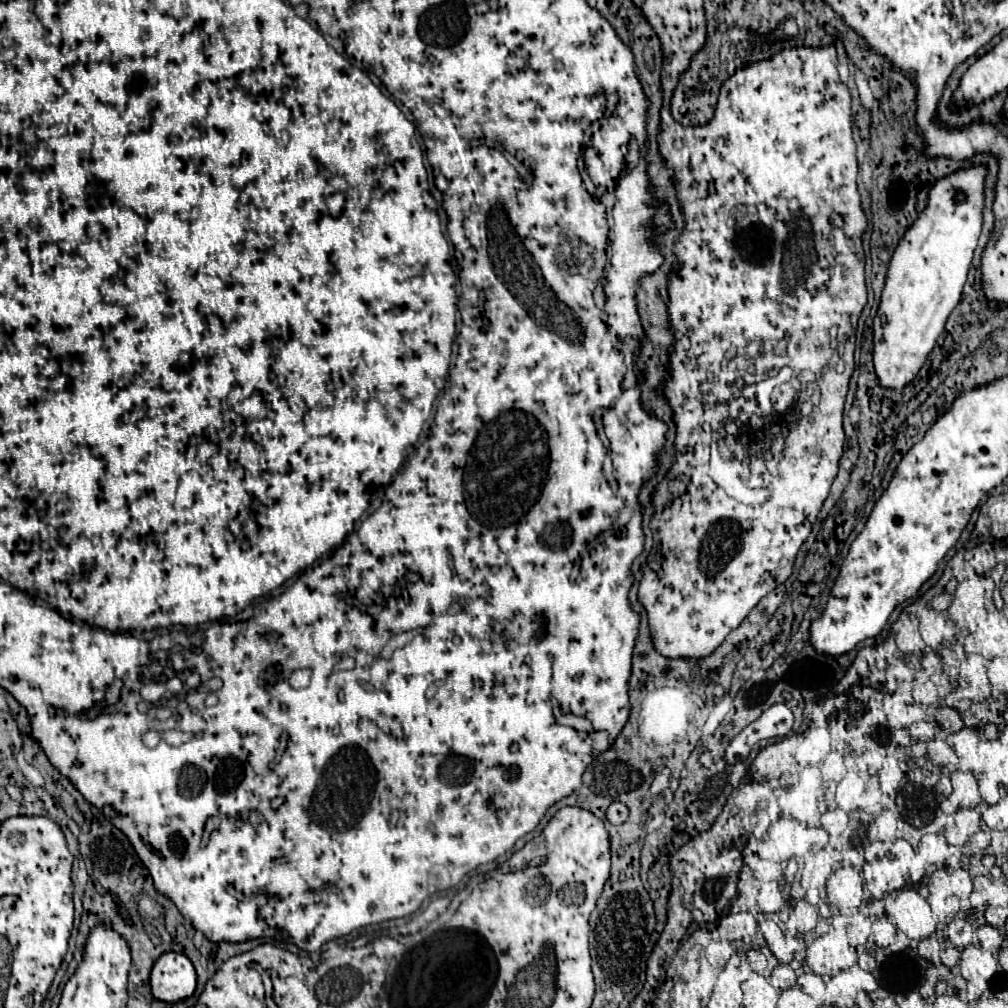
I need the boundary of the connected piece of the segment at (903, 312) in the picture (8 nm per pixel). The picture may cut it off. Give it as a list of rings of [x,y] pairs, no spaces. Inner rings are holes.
[[[971,164],[967,168],[959,168],[943,178],[939,178],[929,188],[927,206],[919,212],[917,220],[907,228],[903,238],[899,240],[893,258],[889,262],[885,288],[881,294],[881,304],[873,324],[873,364],[877,378],[887,388],[903,388],[911,382],[921,366],[927,360],[927,354],[933,350],[937,338],[941,336],[945,322],[953,308],[959,304],[963,286],[967,282],[967,274],[971,268],[973,250],[977,248],[977,240],[983,228],[983,200],[985,200],[985,178],[987,178],[987,164]]]

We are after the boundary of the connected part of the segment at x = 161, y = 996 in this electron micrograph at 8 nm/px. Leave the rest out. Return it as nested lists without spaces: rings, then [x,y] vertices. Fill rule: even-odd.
[[[167,952],[151,970],[151,992],[157,1000],[179,1002],[193,996],[197,972],[185,954]]]

